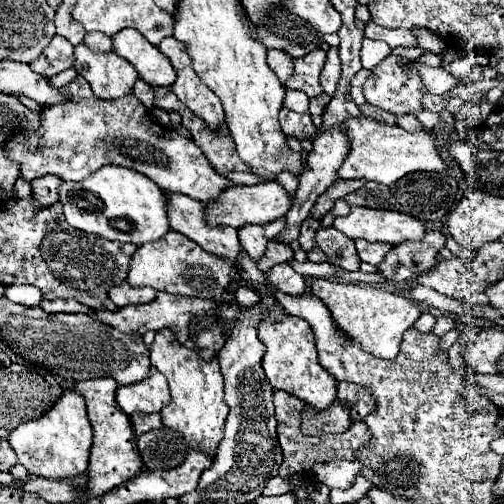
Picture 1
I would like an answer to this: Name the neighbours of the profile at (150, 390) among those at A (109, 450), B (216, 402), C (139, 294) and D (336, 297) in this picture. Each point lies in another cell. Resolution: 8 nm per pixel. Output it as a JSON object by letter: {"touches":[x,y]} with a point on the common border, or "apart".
{"A":{"touches":[118,404]},"B":{"touches":[166,383]},"C":"apart","D":"apart"}

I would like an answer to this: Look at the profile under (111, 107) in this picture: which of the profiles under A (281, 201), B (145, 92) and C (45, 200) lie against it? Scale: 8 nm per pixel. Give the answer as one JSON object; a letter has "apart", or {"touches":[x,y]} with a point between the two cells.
{"A":{"touches":[218,195]},"B":{"touches":[140,102]},"C":{"touches":[45,175]}}

